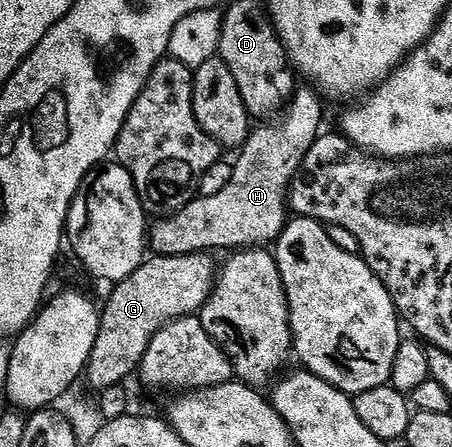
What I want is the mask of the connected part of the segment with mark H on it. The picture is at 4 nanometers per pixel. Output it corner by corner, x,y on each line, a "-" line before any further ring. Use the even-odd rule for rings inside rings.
311,89
308,90
297,92
296,99
289,104
284,119
277,126
260,126
257,130
255,127
249,133
247,142
239,151
240,159
235,160
232,167
230,182
220,192
210,196
197,197
197,202
185,201
179,207
181,210
177,214
162,219
153,228
152,246
157,255
199,254
213,252
212,250
229,249
228,251
231,251
233,248
256,248
279,238
281,230
286,225
286,217
284,218
286,190
284,194
284,185
287,184
288,177
292,174
292,165
295,164
296,158
303,159
307,155
310,147
322,134
322,129
320,130
321,99

